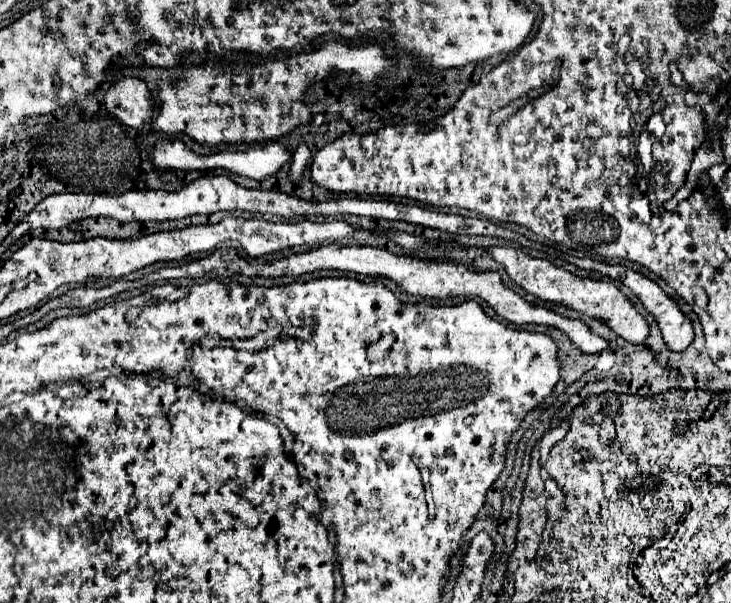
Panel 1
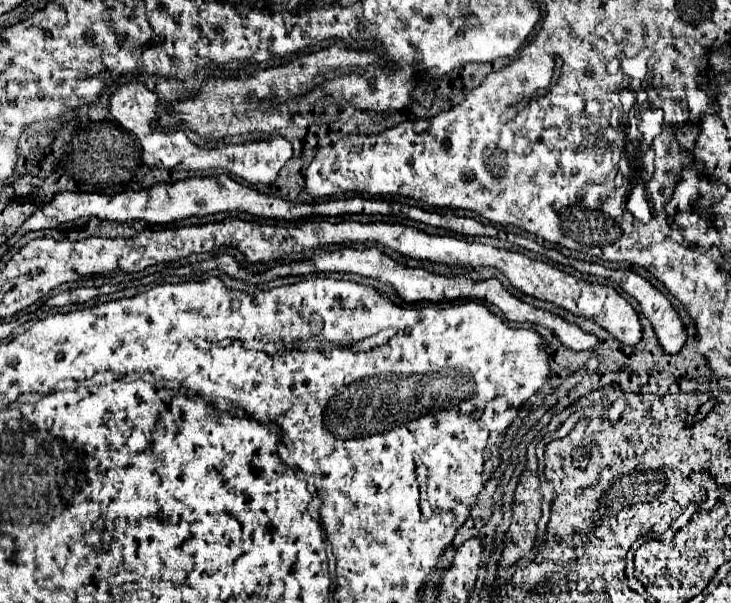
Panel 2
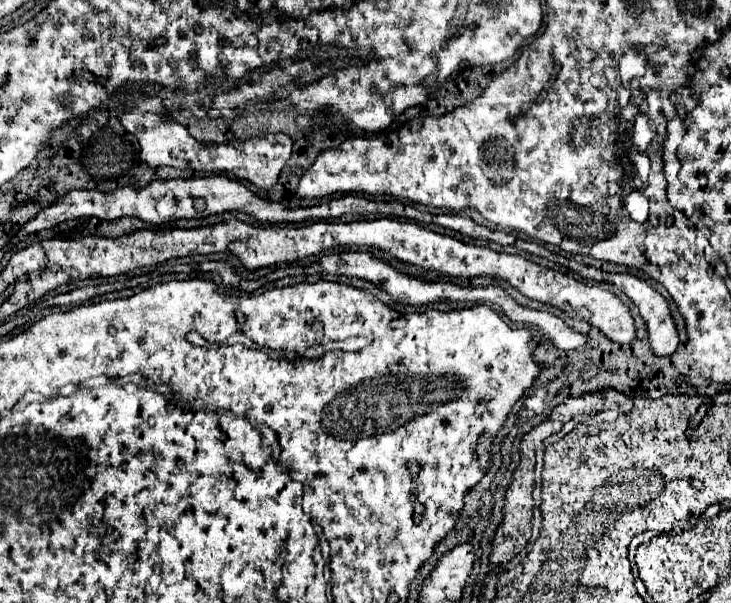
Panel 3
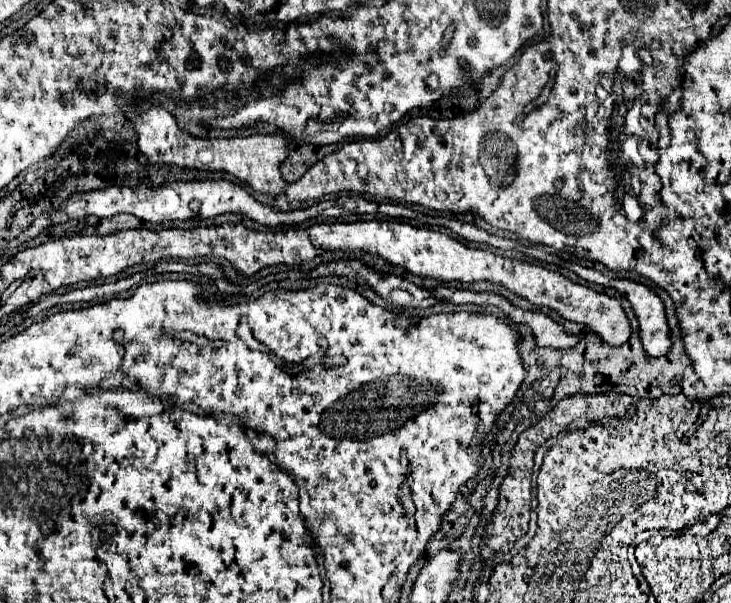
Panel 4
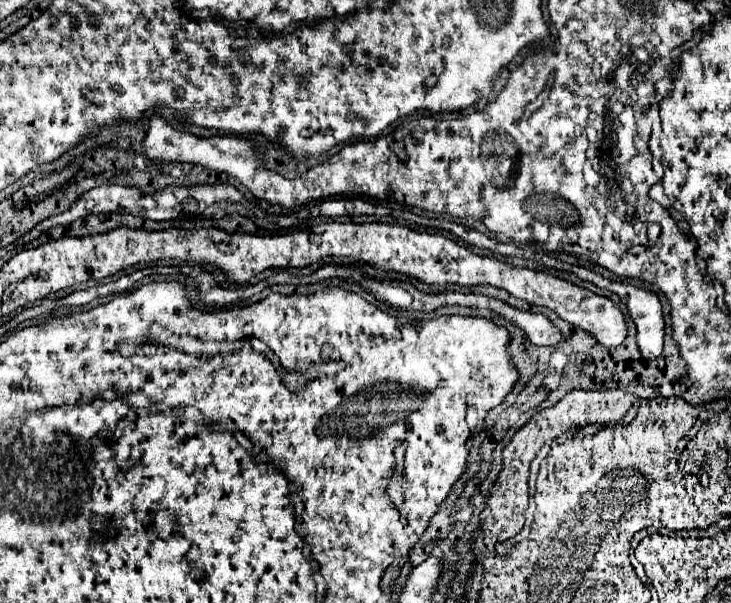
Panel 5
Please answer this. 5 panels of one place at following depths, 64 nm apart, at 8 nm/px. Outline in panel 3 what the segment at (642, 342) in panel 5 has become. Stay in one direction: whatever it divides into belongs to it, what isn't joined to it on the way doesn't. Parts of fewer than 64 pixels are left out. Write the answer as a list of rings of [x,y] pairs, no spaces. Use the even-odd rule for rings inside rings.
[[[586,268],[586,272],[582,272],[584,276],[590,276],[592,280],[596,282],[608,282],[608,284],[614,284],[618,288],[624,290],[624,294],[638,306],[640,310],[640,316],[644,318],[646,322],[646,328],[648,328],[648,340],[650,340],[650,350],[656,354],[656,356],[670,356],[676,346],[678,346],[678,332],[676,332],[676,326],[672,322],[672,316],[670,316],[670,310],[668,310],[668,304],[666,300],[652,288],[648,286],[644,280],[632,276],[632,274],[608,274],[608,272],[602,272],[602,270],[594,270],[594,268]]]

